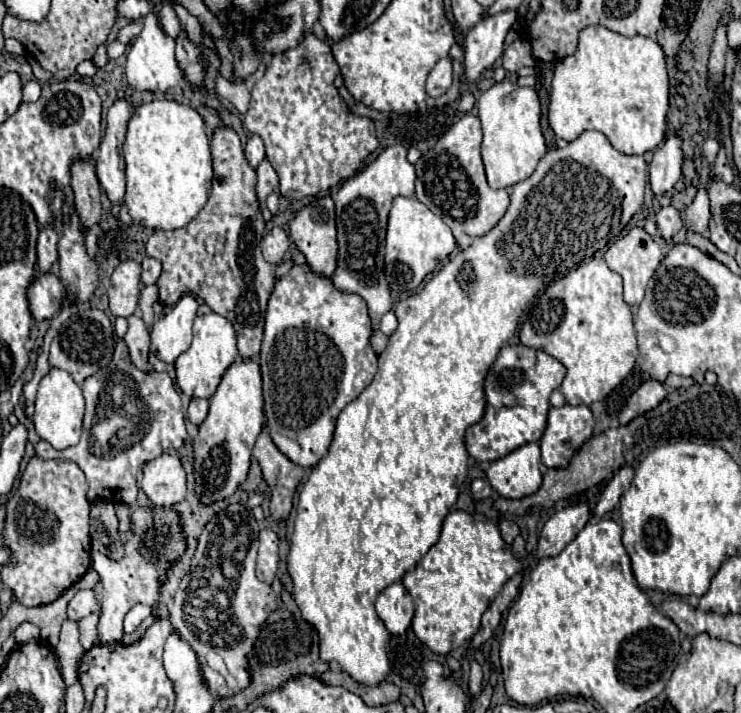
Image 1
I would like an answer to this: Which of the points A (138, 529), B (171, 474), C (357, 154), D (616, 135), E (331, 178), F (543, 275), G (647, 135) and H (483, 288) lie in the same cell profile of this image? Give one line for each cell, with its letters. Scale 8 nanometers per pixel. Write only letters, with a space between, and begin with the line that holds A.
A
B
C E
D G
F H

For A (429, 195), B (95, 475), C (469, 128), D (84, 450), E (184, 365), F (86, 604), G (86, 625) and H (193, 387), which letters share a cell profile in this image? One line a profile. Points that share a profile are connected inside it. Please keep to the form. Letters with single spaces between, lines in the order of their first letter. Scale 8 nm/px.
A C
B D
E H
F
G

